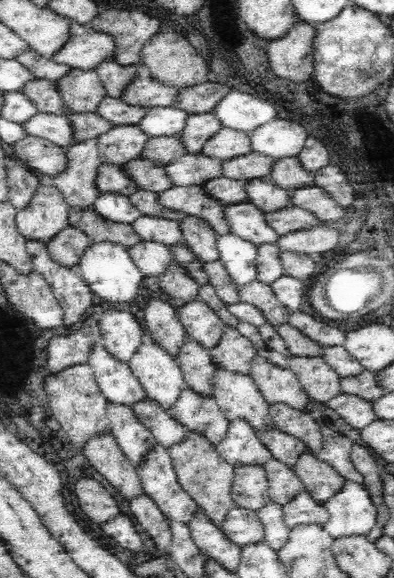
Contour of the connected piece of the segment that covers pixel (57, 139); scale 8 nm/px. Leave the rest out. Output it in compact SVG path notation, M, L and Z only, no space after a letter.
M35 113L21 123L22 129L32 137L47 139L67 149L73 143L70 120L65 115L54 113Z

